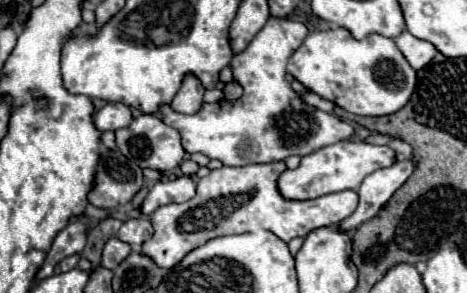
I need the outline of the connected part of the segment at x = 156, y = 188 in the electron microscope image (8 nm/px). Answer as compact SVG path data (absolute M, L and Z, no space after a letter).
M180 176L170 182L156 182L148 196L144 198L140 212L150 216L158 206L172 204L172 202L186 202L196 194L196 184L190 176Z

